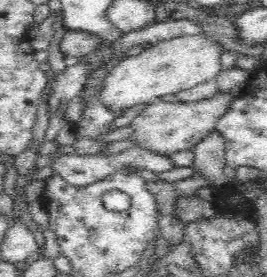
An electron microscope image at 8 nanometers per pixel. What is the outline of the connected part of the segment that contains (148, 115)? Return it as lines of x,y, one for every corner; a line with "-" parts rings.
216,93
212,99
196,103
163,100
160,103
146,106
129,123
129,134
123,140
129,138
135,147
165,157
170,157
182,150
192,149
216,128
217,121
227,110
227,104
230,101
232,101
230,95

